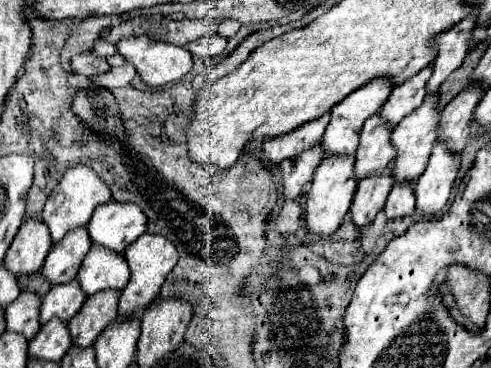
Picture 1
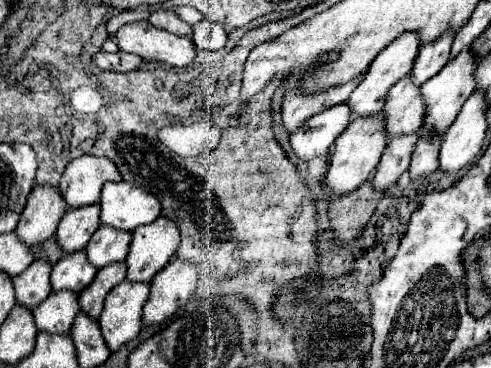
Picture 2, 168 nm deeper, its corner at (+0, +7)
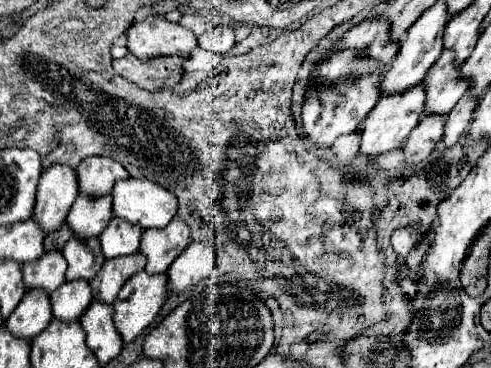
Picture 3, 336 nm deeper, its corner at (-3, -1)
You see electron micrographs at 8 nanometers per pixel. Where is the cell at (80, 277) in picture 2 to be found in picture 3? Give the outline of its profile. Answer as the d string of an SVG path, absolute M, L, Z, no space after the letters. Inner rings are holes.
M71 236L63 248L63 256L69 264L65 276L67 280L77 280L77 278L91 280L105 262L105 256L99 248L99 238L79 240L77 236Z

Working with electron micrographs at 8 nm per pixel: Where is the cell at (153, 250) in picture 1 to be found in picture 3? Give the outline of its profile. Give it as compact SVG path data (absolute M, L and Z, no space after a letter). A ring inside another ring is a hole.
M175 216L165 228L149 228L141 236L141 252L147 256L145 270L149 274L167 272L171 262L187 248L189 228Z

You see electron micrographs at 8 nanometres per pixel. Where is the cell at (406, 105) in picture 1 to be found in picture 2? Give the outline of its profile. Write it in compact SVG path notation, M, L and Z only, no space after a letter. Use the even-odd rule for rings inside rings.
M444 34L440 36L438 40L430 42L430 44L424 44L418 52L418 58L410 70L410 76L412 76L412 82L416 86L422 86L426 80L430 80L432 76L436 76L444 64L448 62L448 54L450 54L450 46L452 46L452 40L454 40L454 34Z

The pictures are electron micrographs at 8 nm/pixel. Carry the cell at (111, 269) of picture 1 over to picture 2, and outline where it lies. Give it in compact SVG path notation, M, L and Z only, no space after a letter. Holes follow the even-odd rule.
M100 226L86 246L88 262L92 266L96 266L98 270L104 268L106 264L124 262L128 256L130 238L132 236L128 232L120 232L120 230L108 228L108 226Z

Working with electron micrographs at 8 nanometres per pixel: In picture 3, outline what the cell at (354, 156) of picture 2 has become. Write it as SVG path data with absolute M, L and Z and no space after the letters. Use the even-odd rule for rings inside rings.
M415 84L415 88L407 88L407 92L401 92L399 96L385 96L377 102L377 106L371 110L371 114L363 122L361 134L361 152L369 158L377 158L389 150L401 148L409 136L409 132L419 124L419 118L423 116L423 88Z

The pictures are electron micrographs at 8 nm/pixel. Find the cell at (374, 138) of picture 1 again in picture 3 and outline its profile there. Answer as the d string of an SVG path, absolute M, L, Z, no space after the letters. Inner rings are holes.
M443 50L441 58L429 68L423 80L427 88L425 114L447 114L465 94L467 84L459 84L457 80L459 68L461 64L455 64L455 58L447 50Z

